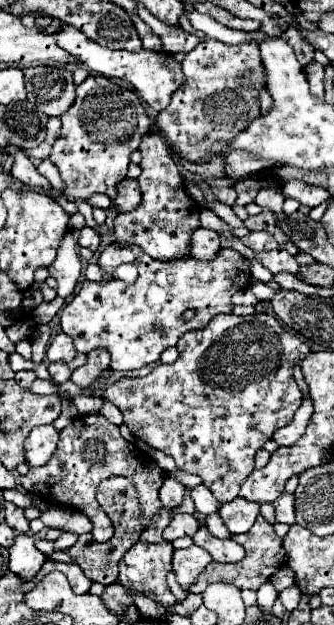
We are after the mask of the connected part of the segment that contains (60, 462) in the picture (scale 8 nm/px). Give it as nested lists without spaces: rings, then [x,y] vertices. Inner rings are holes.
[[[101,414],[79,416],[73,424],[63,428],[57,450],[49,458],[49,462],[45,466],[41,466],[39,470],[29,470],[25,476],[19,478],[19,482],[29,494],[39,496],[47,504],[75,508],[81,514],[85,514],[93,524],[93,528],[91,528],[93,538],[97,542],[107,542],[111,538],[111,522],[109,522],[107,514],[103,512],[103,508],[97,504],[95,492],[97,492],[99,482],[113,474],[125,476],[135,484],[135,488],[139,490],[139,500],[141,500],[143,512],[145,512],[143,522],[149,526],[151,516],[161,508],[159,488],[167,474],[157,466],[157,462],[149,454],[145,454],[143,450],[137,450],[137,446],[127,442],[119,434],[119,426],[111,424]]]

